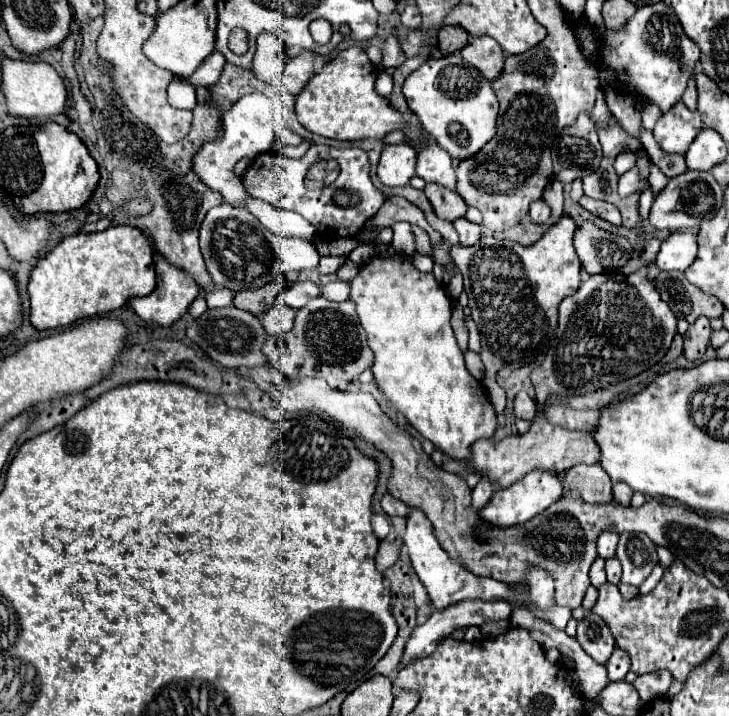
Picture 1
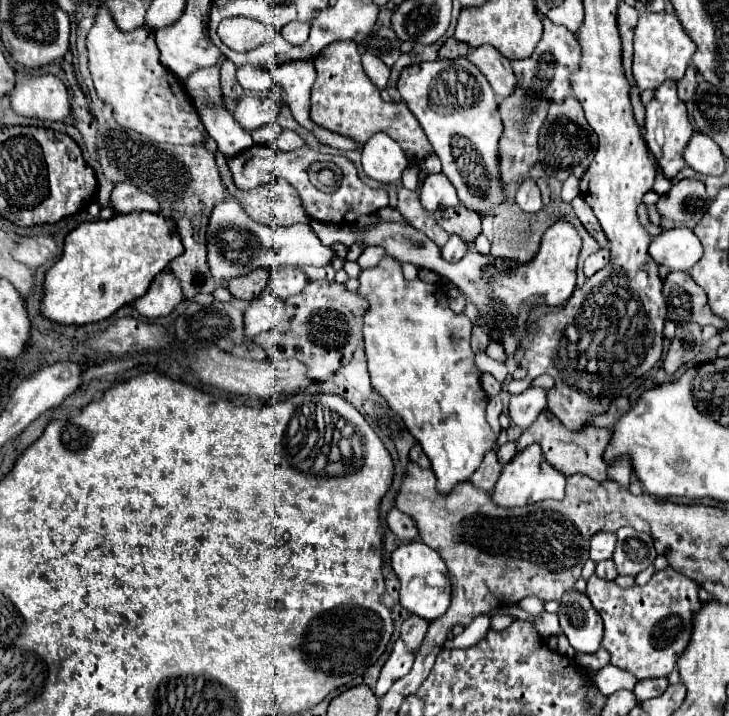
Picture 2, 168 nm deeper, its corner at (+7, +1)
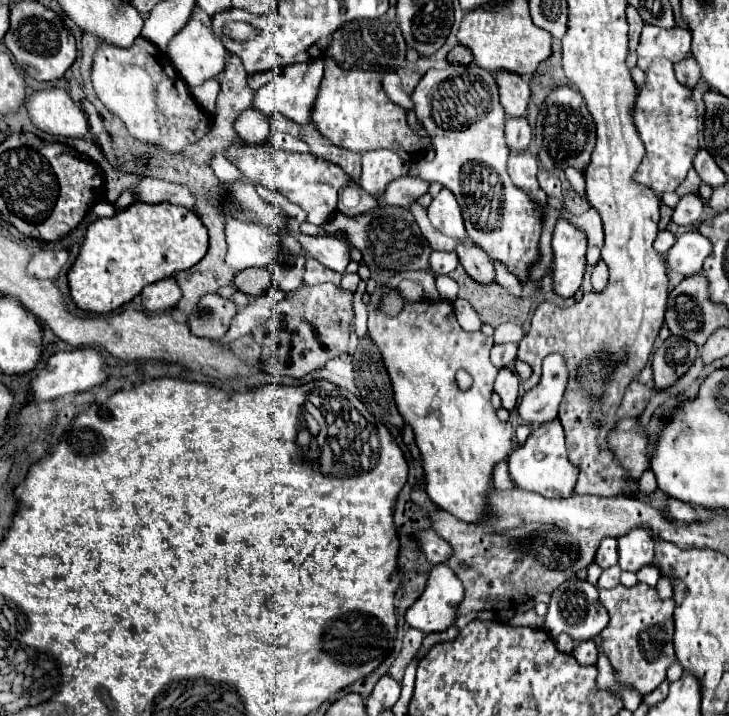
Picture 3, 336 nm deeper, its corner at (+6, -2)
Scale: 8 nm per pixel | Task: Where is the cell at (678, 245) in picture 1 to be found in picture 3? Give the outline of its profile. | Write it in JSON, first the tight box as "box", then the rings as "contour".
{"box":[666,232,712,276],"contour":[[[700,232],[680,234],[676,244],[666,254],[666,268],[680,272],[682,276],[692,276],[702,270],[704,258],[712,252],[712,244]]]}

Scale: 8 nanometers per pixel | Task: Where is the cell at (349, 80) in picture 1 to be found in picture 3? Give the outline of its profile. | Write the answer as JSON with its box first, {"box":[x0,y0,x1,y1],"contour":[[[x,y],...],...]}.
{"box":[312,56,426,164],"contour":[[[330,56],[324,58],[324,78],[320,82],[320,92],[314,102],[312,124],[332,144],[352,152],[388,148],[400,154],[406,164],[416,164],[426,156],[424,138],[410,130],[406,122],[406,110],[390,102],[390,98],[382,92],[380,74],[366,72],[362,68],[344,70]]]}

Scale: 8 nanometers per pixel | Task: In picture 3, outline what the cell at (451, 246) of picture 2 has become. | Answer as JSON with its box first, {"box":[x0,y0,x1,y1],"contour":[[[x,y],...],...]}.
{"box":[430,250,458,276],"contour":[[[454,250],[452,252],[432,252],[430,266],[432,266],[434,276],[450,274],[458,266],[458,254]]]}

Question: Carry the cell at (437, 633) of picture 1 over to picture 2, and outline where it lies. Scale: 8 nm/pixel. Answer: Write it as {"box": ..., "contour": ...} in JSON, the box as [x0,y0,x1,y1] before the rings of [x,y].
{"box":[373,639,415,699],"contour":[[[397,639],[397,643],[395,643],[395,647],[393,647],[389,659],[387,659],[387,663],[385,663],[383,669],[381,669],[379,681],[377,681],[375,689],[373,689],[373,693],[375,693],[379,699],[389,691],[389,687],[391,687],[397,679],[401,679],[403,675],[409,673],[411,665],[413,665],[413,657],[415,657],[415,655],[405,647],[405,643],[403,643],[401,639]]]}

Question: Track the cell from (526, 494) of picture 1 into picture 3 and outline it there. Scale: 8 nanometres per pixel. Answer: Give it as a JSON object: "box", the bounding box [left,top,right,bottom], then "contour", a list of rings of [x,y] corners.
{"box":[508,420,578,498],"contour":[[[552,420],[552,422],[546,422],[540,428],[536,428],[528,436],[528,440],[508,456],[508,472],[510,472],[514,486],[520,490],[538,492],[548,498],[570,496],[574,492],[578,470],[566,458],[564,430],[562,430],[560,420]]]}

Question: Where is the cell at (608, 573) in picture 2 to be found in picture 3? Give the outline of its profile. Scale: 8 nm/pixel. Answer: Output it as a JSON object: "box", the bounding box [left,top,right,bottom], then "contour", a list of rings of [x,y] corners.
{"box":[598,566,620,588],"contour":[[[612,566],[612,568],[606,568],[602,574],[600,574],[600,580],[598,580],[598,588],[614,588],[620,584],[620,566]]]}

